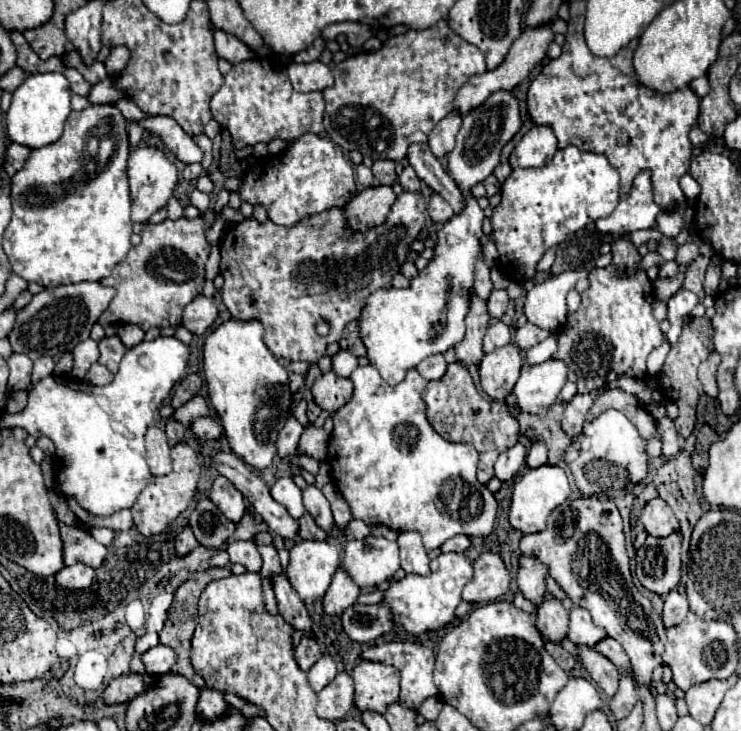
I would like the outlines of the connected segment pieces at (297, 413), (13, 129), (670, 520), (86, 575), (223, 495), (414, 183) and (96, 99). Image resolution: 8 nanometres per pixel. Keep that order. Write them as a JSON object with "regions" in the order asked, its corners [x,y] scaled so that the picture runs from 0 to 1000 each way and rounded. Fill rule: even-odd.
{"regions":[[[[405,546],[405,549],[399,551],[399,557],[397,557],[397,570],[399,570],[410,584],[421,581],[418,573],[416,573],[416,568],[413,568],[413,560],[416,560],[416,549],[413,549],[413,546]]],[[[65,97],[65,100],[49,100],[35,105],[32,114],[19,124],[16,144],[8,155],[8,176],[11,176],[13,193],[35,198],[40,204],[51,204],[78,193],[86,176],[86,168],[97,152],[94,130],[97,130],[94,114],[84,100]]],[[[880,683],[866,696],[866,715],[872,729],[880,735],[901,735],[904,729],[918,726],[918,715],[912,705],[893,683]]],[[[111,770],[86,776],[84,781],[76,784],[76,798],[86,806],[116,806],[121,803],[124,792],[127,792],[127,778]]],[[[291,653],[283,669],[283,683],[291,688],[291,694],[316,715],[321,715],[329,705],[329,680],[324,672],[305,655],[305,653]]],[[[553,226],[545,228],[545,234],[543,234],[543,239],[537,242],[537,248],[540,248],[543,259],[548,259],[548,261],[567,261],[567,256],[570,256],[567,245],[561,242],[561,237],[559,237],[559,231],[556,231]]],[[[143,105],[140,111],[130,114],[119,130],[119,138],[124,141],[154,141],[159,135],[165,135],[165,124],[159,124],[154,119],[154,108],[151,105]]]]}

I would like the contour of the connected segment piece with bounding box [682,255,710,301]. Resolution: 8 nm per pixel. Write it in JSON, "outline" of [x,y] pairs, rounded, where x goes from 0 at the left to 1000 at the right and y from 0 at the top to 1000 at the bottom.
{"outline":[[[945,349],[934,363],[928,363],[928,368],[926,368],[926,382],[923,382],[923,387],[920,387],[923,395],[937,398],[946,412],[953,406],[947,387],[950,387],[955,360],[958,360],[958,354],[950,352],[950,349]]]}

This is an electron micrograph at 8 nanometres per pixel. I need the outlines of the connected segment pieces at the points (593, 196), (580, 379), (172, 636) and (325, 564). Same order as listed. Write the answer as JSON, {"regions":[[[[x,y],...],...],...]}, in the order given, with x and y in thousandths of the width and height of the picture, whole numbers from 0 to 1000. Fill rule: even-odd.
{"regions":[[[[775,198],[753,204],[745,220],[731,228],[694,231],[680,248],[677,275],[661,297],[664,327],[675,346],[675,371],[696,371],[691,382],[699,387],[718,384],[726,357],[742,338],[831,286],[837,275],[834,253],[837,239],[815,212],[783,207]]],[[[831,324],[826,332],[826,360],[821,365],[802,365],[796,368],[794,384],[796,393],[785,401],[783,420],[767,431],[764,442],[753,453],[753,480],[748,483],[748,491],[756,491],[767,502],[767,521],[777,524],[780,538],[799,538],[812,532],[821,521],[829,521],[834,516],[856,516],[856,518],[872,518],[872,491],[880,483],[883,475],[891,475],[896,466],[896,456],[891,453],[891,442],[880,431],[880,415],[883,415],[883,395],[869,368],[864,368],[864,346],[861,338],[845,327]],[[839,371],[856,371],[850,379],[839,379]]],[[[281,776],[281,778],[270,778],[270,781],[259,784],[259,789],[251,792],[251,795],[240,803],[240,808],[235,811],[235,825],[232,825],[232,830],[229,830],[229,836],[227,836],[227,847],[224,847],[224,852],[221,852],[221,860],[216,863],[216,880],[224,882],[224,885],[229,885],[229,888],[235,888],[238,896],[240,896],[240,902],[238,902],[238,907],[232,910],[229,921],[232,921],[232,923],[246,923],[246,926],[251,926],[251,929],[254,929],[256,934],[262,934],[267,943],[275,943],[275,940],[278,940],[278,932],[275,932],[270,923],[265,923],[262,915],[259,915],[259,910],[256,910],[256,874],[259,874],[259,866],[262,866],[262,858],[265,858],[265,844],[267,844],[267,817],[270,817],[270,811],[275,808],[275,803],[278,803],[283,795],[300,792],[300,789],[310,789],[310,778],[308,778],[308,776]]],[[[405,740],[391,751],[391,770],[383,781],[413,828],[435,819],[451,781],[459,776],[456,751],[443,740]]]]}

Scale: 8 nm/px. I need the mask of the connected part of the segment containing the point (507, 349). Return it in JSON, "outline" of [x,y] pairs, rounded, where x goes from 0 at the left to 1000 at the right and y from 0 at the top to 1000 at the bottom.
{"outline":[[[686,469],[675,477],[667,477],[664,483],[656,483],[648,497],[648,529],[669,549],[680,549],[696,521],[699,510],[704,508],[707,488],[699,477],[699,472]]]}

